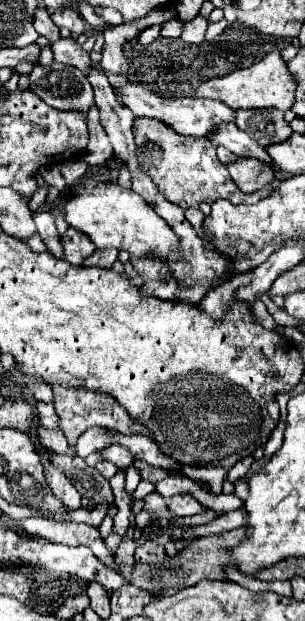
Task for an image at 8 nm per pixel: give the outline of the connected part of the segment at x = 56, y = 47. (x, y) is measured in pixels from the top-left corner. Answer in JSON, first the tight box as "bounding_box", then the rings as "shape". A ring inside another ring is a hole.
{"bounding_box":[52,37,104,75],"shape":[[[60,37],[58,41],[54,41],[52,43],[52,53],[54,53],[54,61],[64,63],[64,65],[72,65],[72,67],[80,69],[84,75],[88,75],[90,69],[104,71],[100,67],[100,63],[90,61],[90,55],[72,37]]]}

